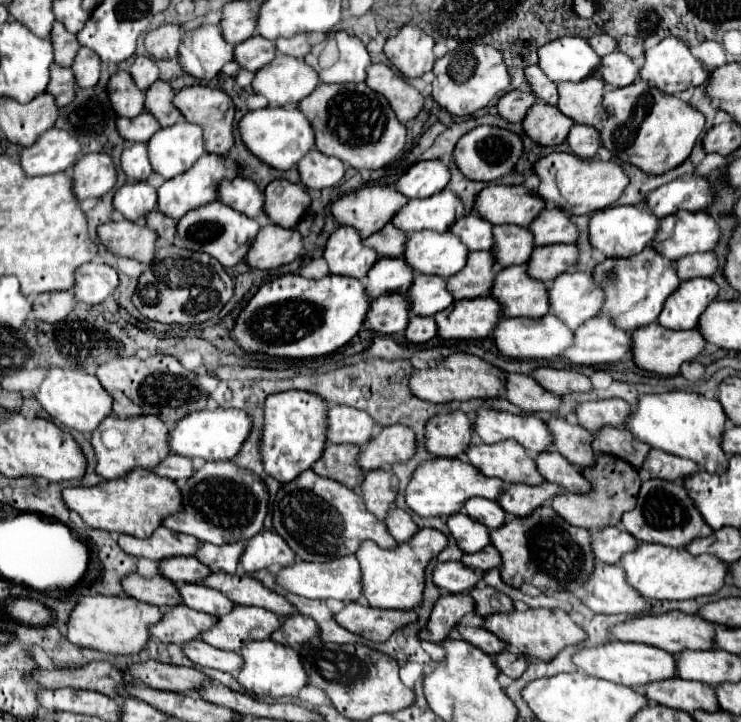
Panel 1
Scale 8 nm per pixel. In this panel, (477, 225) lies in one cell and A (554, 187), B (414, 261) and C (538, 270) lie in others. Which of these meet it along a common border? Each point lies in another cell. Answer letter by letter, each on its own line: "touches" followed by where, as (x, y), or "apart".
A: apart
B: touches (460, 240)
C: apart

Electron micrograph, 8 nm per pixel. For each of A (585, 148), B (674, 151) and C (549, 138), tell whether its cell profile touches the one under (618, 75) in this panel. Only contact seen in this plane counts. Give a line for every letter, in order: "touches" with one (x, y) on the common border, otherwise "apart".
A: apart
B: touches (624, 85)
C: apart

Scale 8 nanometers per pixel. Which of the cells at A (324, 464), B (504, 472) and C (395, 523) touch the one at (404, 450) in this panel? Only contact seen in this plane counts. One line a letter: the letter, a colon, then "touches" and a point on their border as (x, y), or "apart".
A: touches (357, 461)
B: apart
C: apart

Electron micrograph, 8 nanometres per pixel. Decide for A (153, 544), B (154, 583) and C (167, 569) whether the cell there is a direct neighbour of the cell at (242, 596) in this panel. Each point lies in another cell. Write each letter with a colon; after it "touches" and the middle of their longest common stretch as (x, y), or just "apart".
A: apart
B: apart
C: touches (205, 577)

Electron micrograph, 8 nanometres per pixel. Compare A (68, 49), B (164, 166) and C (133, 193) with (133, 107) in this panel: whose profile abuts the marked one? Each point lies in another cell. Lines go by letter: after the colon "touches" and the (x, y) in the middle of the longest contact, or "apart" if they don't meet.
A: apart
B: apart
C: apart

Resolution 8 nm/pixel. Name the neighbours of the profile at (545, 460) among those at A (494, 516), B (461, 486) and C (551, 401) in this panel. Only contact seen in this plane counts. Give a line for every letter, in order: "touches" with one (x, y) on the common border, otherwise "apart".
A: apart
B: apart
C: apart

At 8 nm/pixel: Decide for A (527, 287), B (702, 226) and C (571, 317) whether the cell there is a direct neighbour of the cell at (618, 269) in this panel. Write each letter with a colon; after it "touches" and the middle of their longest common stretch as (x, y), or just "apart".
A: apart
B: touches (662, 254)
C: touches (599, 288)

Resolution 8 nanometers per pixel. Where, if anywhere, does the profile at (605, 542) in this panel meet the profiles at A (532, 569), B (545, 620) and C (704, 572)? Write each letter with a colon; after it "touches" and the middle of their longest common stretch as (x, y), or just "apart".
A: touches (590, 546)
B: apart
C: touches (628, 551)

